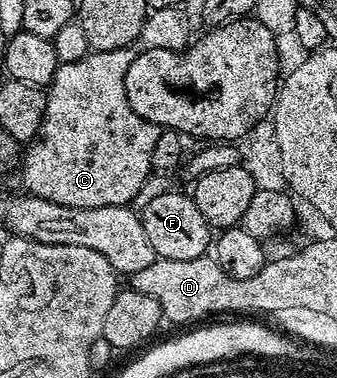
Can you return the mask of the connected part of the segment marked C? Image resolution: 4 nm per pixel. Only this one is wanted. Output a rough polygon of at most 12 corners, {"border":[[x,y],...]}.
{"border":[[139,48],[58,64],[23,188],[125,207],[160,130],[124,93]]}

